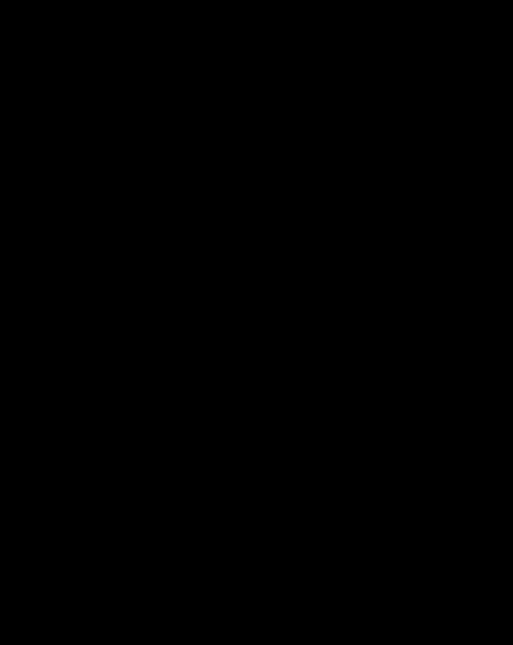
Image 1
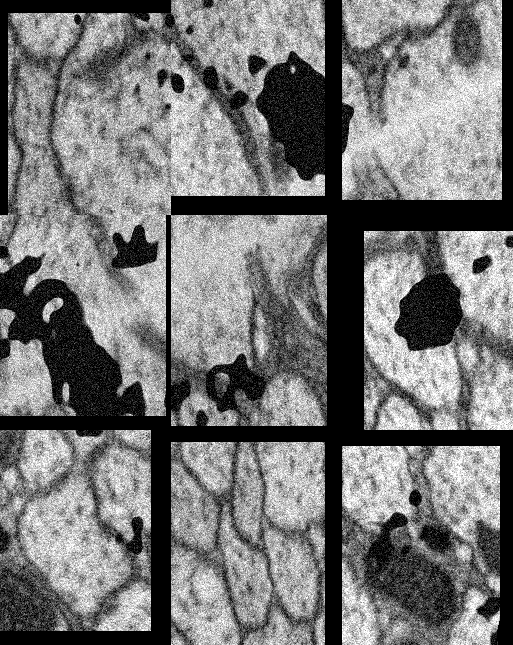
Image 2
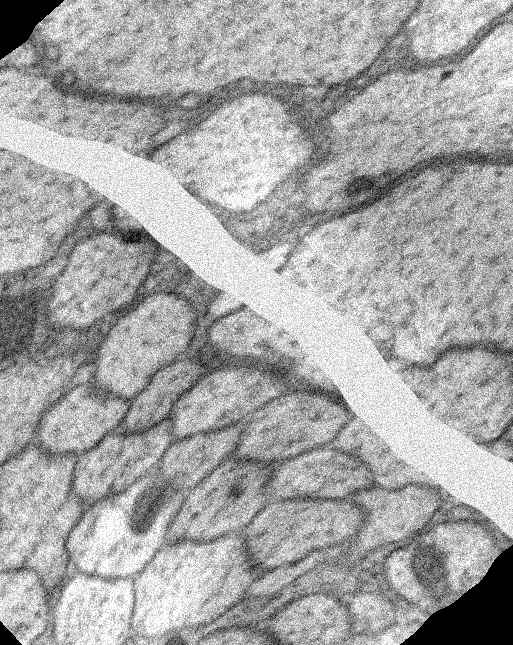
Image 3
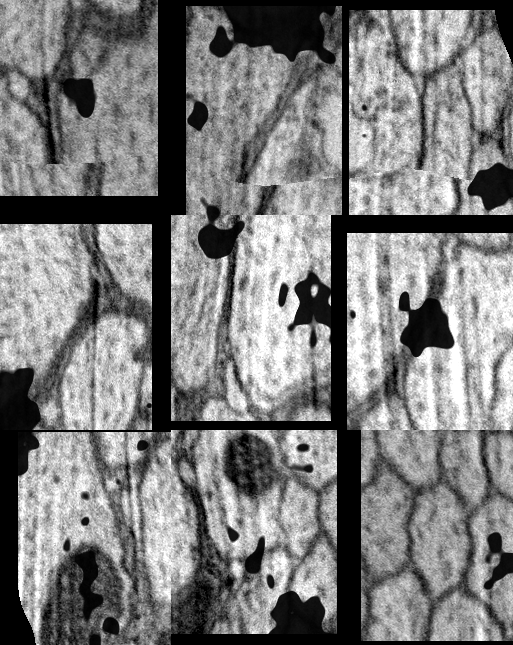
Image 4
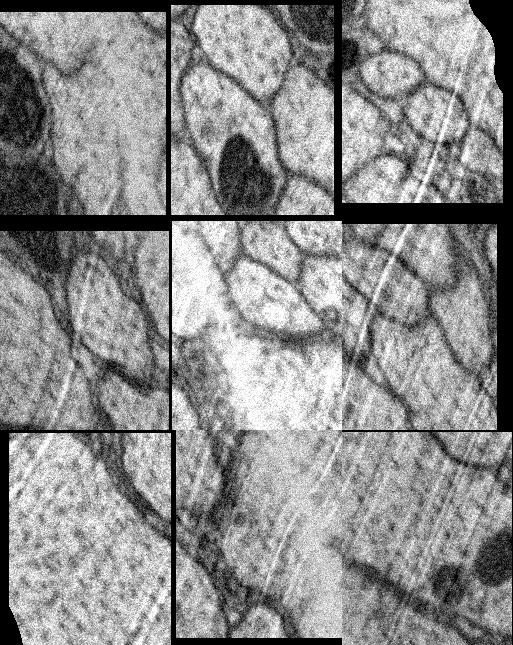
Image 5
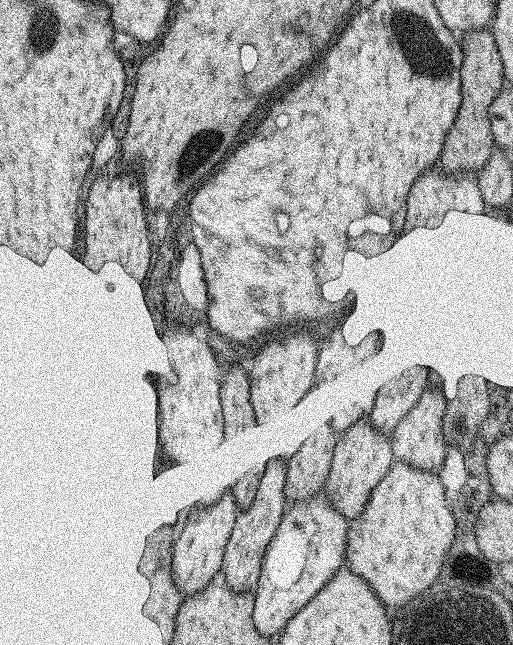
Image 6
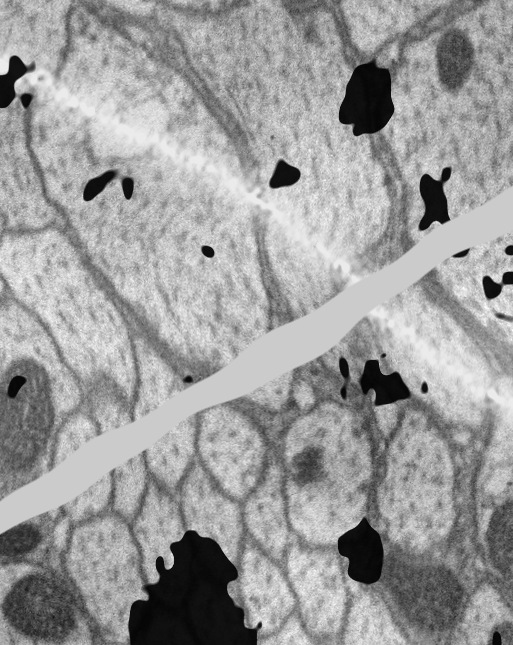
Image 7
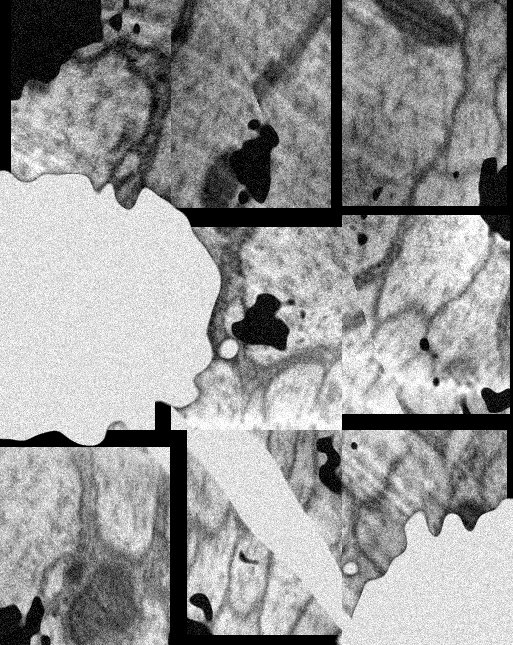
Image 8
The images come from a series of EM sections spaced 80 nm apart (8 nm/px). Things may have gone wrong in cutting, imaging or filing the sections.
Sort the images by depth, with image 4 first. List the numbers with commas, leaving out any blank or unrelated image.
4, 7, 2, 8, 6, 3, 5

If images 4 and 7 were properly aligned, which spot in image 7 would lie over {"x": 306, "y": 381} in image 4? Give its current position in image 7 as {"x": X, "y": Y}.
{"x": 204, "y": 370}

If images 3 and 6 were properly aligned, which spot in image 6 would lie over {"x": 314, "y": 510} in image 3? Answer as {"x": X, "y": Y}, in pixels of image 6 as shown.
{"x": 421, "y": 400}

